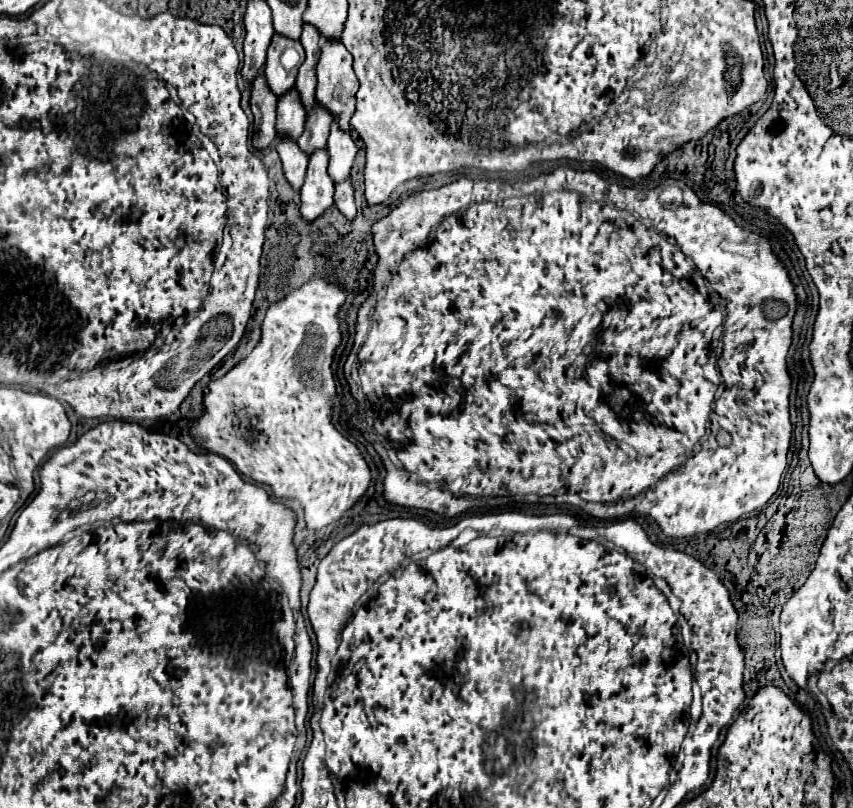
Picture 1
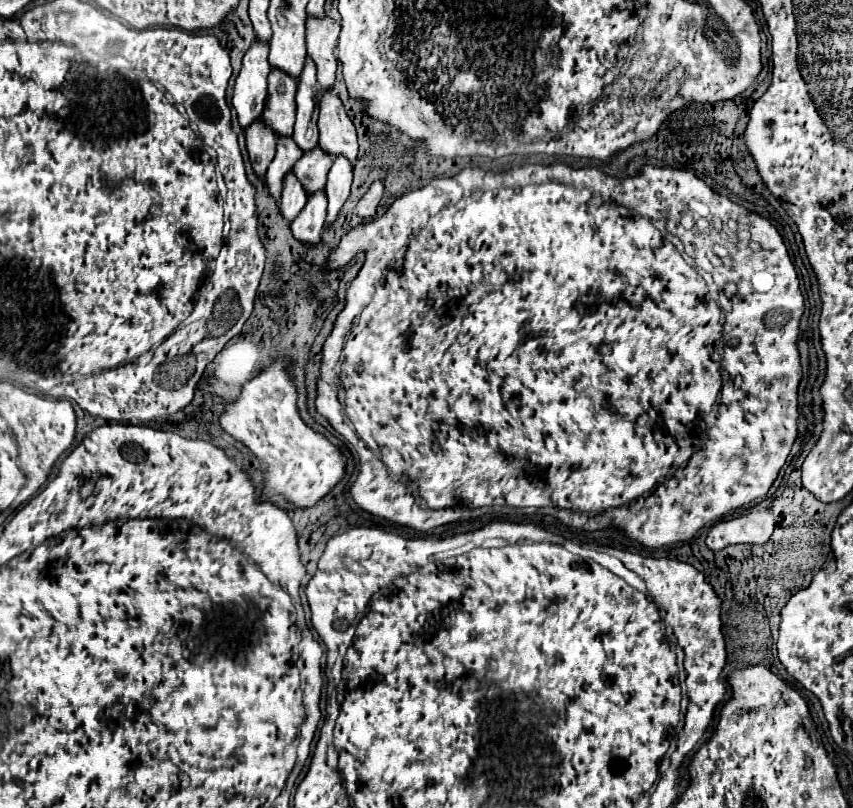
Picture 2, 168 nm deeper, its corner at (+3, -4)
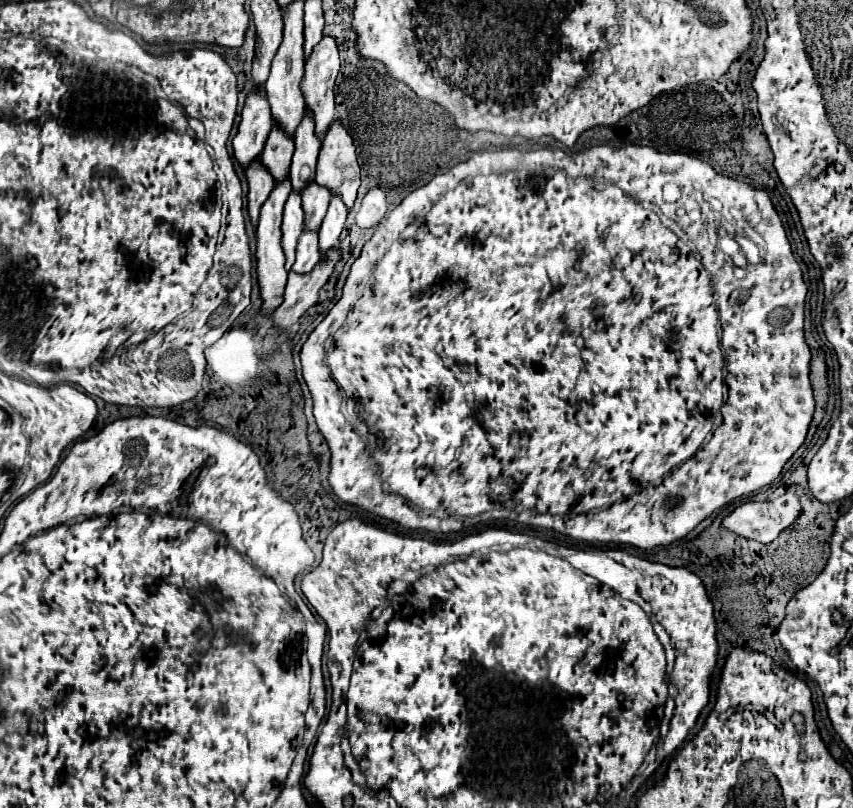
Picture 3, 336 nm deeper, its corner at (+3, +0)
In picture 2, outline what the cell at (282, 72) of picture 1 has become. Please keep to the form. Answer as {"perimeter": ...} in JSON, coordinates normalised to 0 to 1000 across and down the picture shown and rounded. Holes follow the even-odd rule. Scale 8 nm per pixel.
{"perimeter":[[[318,84],[315,92],[315,119],[308,136],[308,149],[315,153],[325,168],[341,168],[346,151],[346,111],[348,104],[336,94],[336,89],[325,89]]]}

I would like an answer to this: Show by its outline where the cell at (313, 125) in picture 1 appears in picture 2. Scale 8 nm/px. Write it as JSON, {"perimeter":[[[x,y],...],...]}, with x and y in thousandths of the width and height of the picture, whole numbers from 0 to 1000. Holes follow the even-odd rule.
{"perimeter":[[[379,183],[365,186],[365,188],[355,188],[355,193],[348,198],[343,213],[346,218],[351,218],[353,228],[358,230],[360,240],[381,233],[381,223],[383,223],[383,213],[390,203],[390,193],[383,193],[383,188],[379,188]]]}

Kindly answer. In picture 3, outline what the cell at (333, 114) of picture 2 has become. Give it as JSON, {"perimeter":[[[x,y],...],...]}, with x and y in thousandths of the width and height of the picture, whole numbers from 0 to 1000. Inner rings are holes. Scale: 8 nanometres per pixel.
{"perimeter":[[[397,149],[388,153],[376,178],[372,200],[372,228],[379,228],[390,243],[400,243],[407,260],[414,257],[421,233],[421,200],[416,181]]]}

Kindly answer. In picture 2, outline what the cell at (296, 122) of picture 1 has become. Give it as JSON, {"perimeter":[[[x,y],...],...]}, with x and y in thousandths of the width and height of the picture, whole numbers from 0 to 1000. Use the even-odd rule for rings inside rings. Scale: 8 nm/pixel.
{"perimeter":[[[332,168],[332,173],[325,173],[325,188],[322,188],[322,196],[320,200],[315,203],[313,208],[313,228],[315,228],[315,235],[318,235],[318,243],[322,248],[327,248],[329,243],[329,225],[332,225],[332,218],[343,208],[343,203],[351,198],[355,188],[351,188],[346,173],[341,168]]]}

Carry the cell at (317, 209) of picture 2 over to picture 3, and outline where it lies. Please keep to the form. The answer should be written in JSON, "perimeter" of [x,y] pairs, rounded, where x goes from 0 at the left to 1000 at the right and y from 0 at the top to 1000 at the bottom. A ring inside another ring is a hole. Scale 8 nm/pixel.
{"perimeter":[[[355,287],[348,304],[348,322],[343,327],[343,337],[358,339],[369,332],[374,324],[374,307],[372,307],[372,287]]]}

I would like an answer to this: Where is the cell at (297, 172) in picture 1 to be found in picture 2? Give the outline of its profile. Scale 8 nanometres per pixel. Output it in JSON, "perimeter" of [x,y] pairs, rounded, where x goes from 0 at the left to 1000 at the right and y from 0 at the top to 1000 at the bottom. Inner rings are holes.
{"perimeter":[[[343,210],[336,213],[336,218],[332,223],[329,248],[327,248],[329,262],[336,270],[336,275],[341,275],[353,262],[358,250],[360,250],[360,238],[355,238],[355,230],[351,228],[351,220],[343,218]]]}

